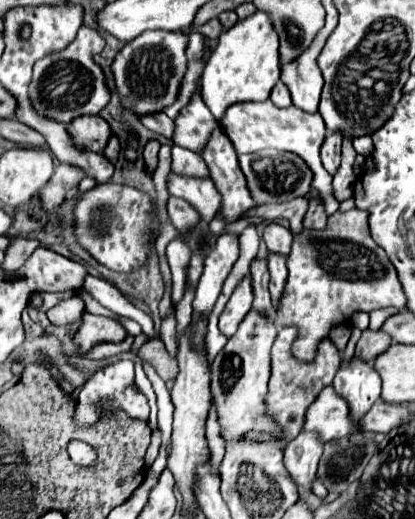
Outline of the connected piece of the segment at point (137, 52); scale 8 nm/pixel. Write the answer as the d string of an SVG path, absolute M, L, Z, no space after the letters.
M143 32L137 40L131 40L117 52L111 72L125 110L131 110L137 118L141 118L163 112L169 104L173 104L173 100L177 100L187 64L185 44L187 36L181 32Z

